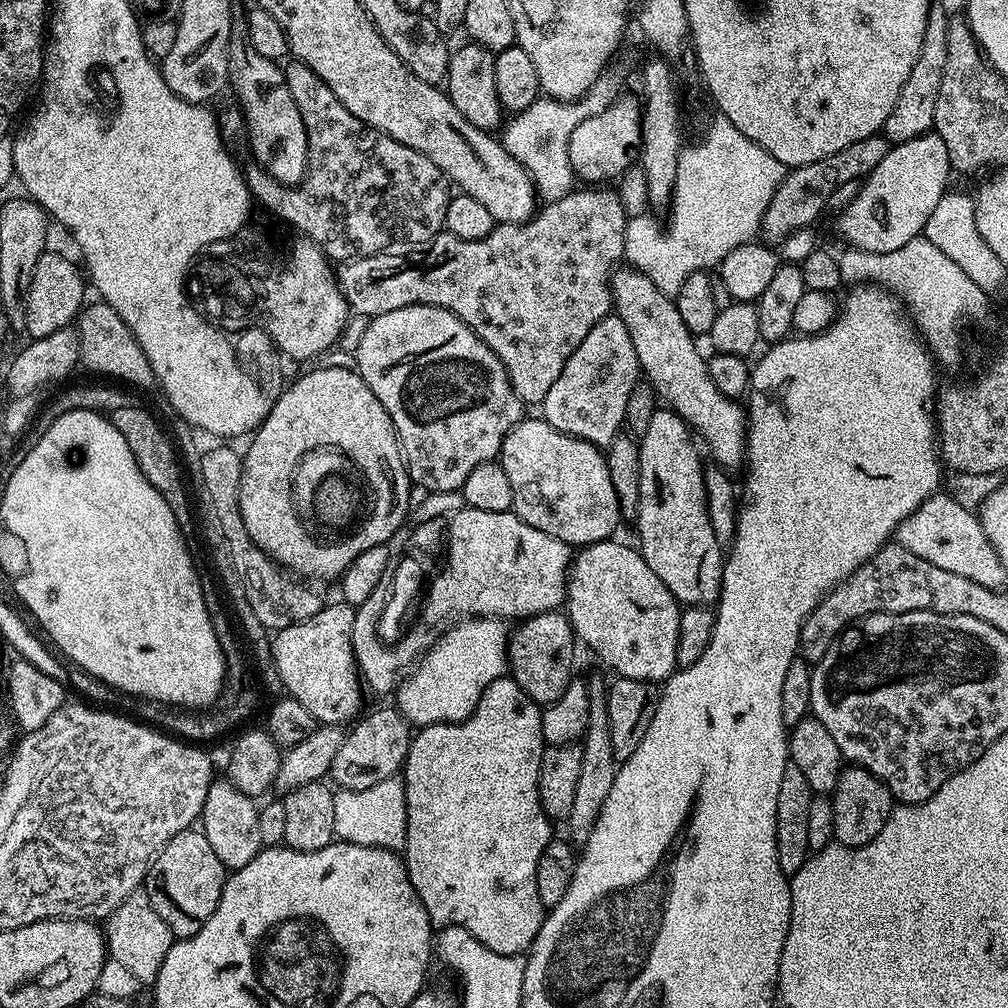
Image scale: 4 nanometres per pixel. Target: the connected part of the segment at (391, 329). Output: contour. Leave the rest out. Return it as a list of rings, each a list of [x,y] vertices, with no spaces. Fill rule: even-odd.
[[[415,304],[414,306],[402,306],[398,310],[390,310],[390,314],[371,317],[361,345],[355,350],[355,355],[360,377],[364,379],[366,386],[370,386],[370,390],[374,390],[378,402],[382,402],[382,406],[386,406],[386,414],[390,414],[390,418],[394,422],[396,436],[400,440],[400,451],[408,469],[408,479],[412,481],[413,485],[420,487],[421,484],[428,492],[455,492],[463,489],[466,478],[470,478],[470,470],[474,470],[474,466],[479,464],[495,461],[499,457],[500,447],[506,434],[510,434],[512,427],[525,419],[526,405],[518,398],[518,394],[514,394],[514,386],[510,386],[506,366],[502,366],[498,354],[494,354],[494,350],[490,350],[490,346],[486,346],[486,342],[482,342],[482,338],[478,338],[478,334],[474,334],[474,330],[470,326],[466,326],[466,322],[462,322],[445,308],[429,304]]]

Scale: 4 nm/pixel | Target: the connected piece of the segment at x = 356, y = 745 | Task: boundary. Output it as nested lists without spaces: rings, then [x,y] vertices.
[[[380,708],[366,716],[351,725],[352,733],[349,731],[345,735],[340,749],[334,754],[330,780],[333,785],[341,784],[339,787],[346,792],[366,790],[378,782],[393,779],[403,769],[408,747],[412,744],[413,733],[399,708]]]

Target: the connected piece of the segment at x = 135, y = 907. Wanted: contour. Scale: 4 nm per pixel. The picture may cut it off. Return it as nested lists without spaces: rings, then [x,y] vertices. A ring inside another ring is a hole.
[[[142,886],[135,888],[113,910],[105,923],[104,933],[106,950],[112,960],[125,966],[126,970],[142,984],[155,983],[158,970],[165,960],[165,954],[174,943],[174,937],[166,922],[158,917],[157,912],[150,905],[149,895]]]

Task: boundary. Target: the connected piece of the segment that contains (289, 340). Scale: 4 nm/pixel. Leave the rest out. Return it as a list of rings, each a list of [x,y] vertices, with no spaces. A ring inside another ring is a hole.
[[[297,235],[295,239],[287,249],[292,256],[288,268],[278,270],[271,281],[272,288],[264,292],[269,314],[266,331],[285,357],[308,360],[311,356],[319,357],[339,341],[350,309],[328,257],[308,236]],[[314,276],[320,276],[320,282]]]

